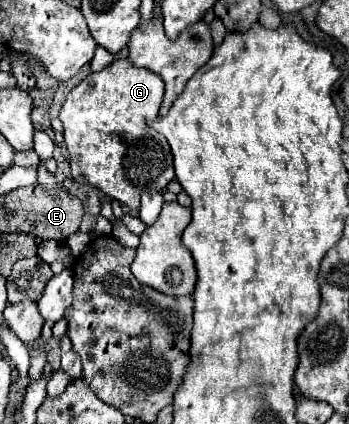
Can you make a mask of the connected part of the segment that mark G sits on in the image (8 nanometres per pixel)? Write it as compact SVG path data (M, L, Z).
M126 58L114 60L100 72L90 72L72 88L60 108L64 140L72 158L72 178L102 190L130 210L140 208L142 192L162 192L174 180L170 146L150 126L158 116L162 92L162 78L158 74L136 68Z

